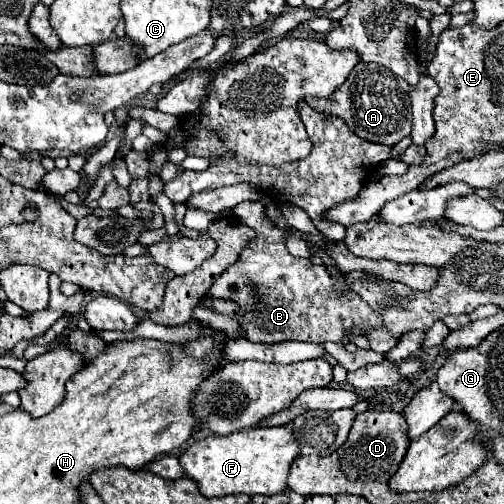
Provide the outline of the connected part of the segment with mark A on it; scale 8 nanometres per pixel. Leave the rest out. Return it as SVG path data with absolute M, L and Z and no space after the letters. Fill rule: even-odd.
M360 61L330 99L308 99L308 105L318 113L342 117L346 125L362 139L392 147L410 135L412 121L408 117L408 93L410 85L402 77L386 71L386 67Z

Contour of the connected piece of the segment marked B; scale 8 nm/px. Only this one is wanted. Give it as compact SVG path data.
M246 201L236 205L234 215L252 231L256 237L242 249L238 261L230 265L208 289L206 299L216 301L234 301L236 315L228 317L214 311L210 305L196 305L194 317L214 331L224 331L228 337L240 337L258 343L282 343L282 341L310 341L310 343L326 343L340 341L344 337L344 329L348 327L368 327L370 347L376 353L386 353L394 347L394 339L382 327L382 319L370 311L366 303L354 293L348 291L338 295L332 289L330 273L324 265L314 265L310 259L298 259L286 249L286 231L278 229L270 219L266 219L264 205L260 201Z

